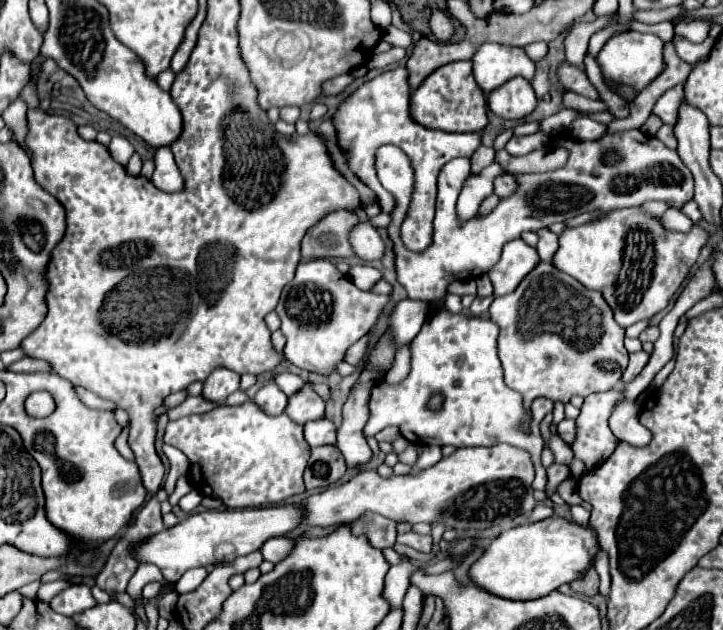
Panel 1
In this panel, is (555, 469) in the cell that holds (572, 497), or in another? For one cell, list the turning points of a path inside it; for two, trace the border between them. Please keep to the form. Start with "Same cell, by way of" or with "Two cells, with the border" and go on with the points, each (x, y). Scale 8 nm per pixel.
Two cells, with the border (553, 492), (555, 487), (558, 486), (560, 482), (563, 482), (566, 478), (571, 476)

